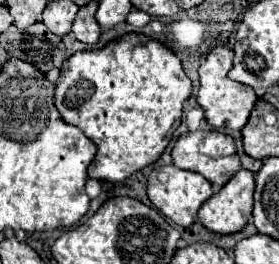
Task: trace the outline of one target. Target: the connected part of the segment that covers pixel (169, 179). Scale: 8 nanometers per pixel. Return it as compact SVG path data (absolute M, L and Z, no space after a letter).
M165 165L165 167L155 167L151 171L149 181L147 181L147 195L149 195L151 203L165 217L169 217L177 225L187 227L195 221L199 207L213 195L213 185L209 185L209 181L195 171L185 171L175 165Z

